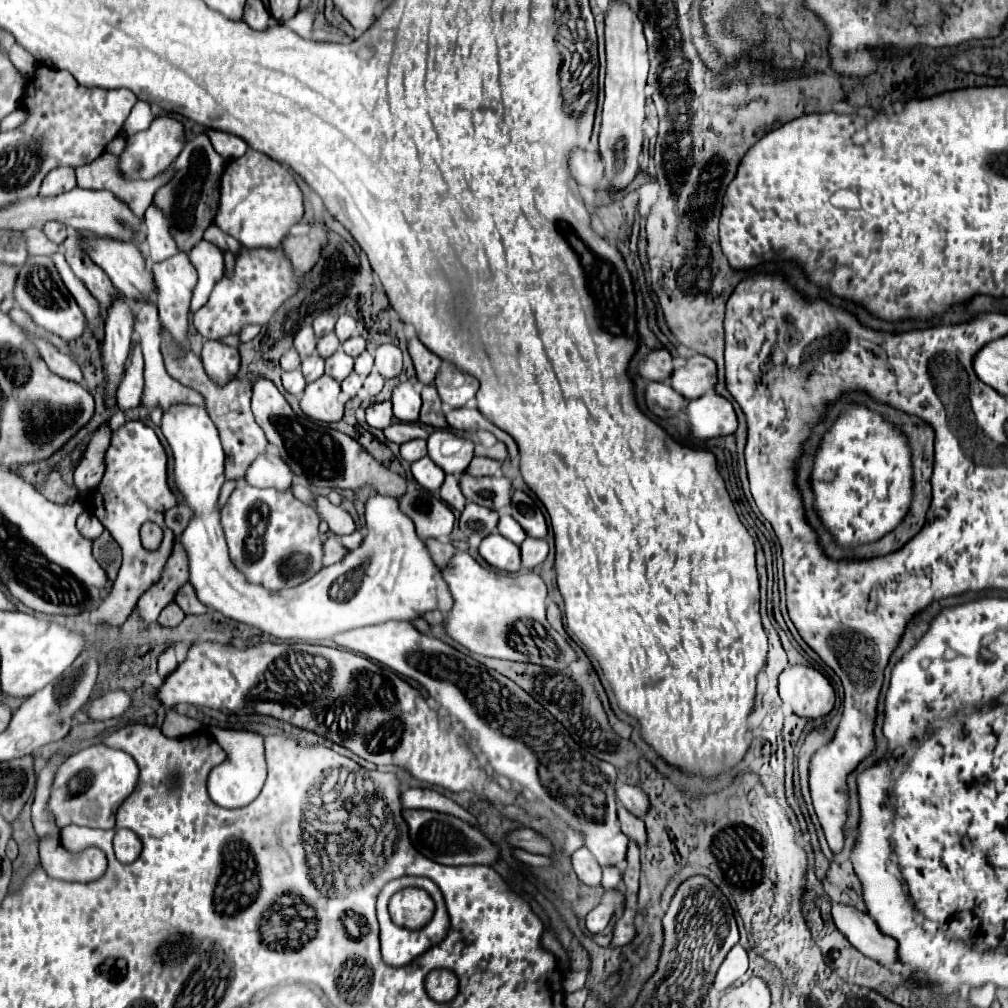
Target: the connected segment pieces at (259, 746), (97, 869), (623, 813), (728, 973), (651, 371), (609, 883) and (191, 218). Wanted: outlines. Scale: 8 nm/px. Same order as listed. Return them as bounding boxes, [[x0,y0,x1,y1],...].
[[208,727,266,807],[40,837,106,883],[618,807,646,847],[714,945,748,991],[638,349,674,381],[602,867,622,889],[154,133,224,251]]

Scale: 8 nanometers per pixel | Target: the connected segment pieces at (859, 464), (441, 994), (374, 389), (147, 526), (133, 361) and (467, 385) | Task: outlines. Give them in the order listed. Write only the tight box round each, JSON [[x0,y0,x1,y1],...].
[[814,405,912,547],[426,969,458,1001],[364,371,384,395],[140,523,162,551],[116,345,144,411],[436,363,478,409]]

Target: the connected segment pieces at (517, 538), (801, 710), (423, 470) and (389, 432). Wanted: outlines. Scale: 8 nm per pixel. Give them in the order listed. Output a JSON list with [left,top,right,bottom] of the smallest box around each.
[[498,515,526,545],[780,665,834,719],[412,457,444,491],[382,423,428,445]]

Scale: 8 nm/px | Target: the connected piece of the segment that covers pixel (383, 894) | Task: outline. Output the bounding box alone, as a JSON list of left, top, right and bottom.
[376,875,450,967]

